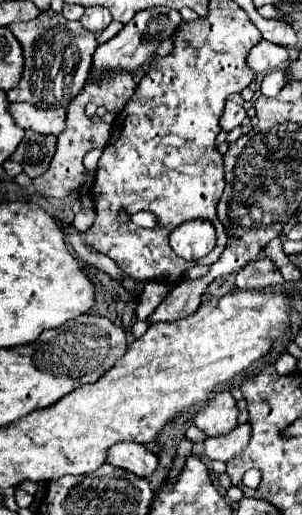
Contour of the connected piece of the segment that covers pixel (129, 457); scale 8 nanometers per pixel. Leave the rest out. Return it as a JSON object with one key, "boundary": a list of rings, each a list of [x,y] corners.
{"boundary":[[[118,443],[108,451],[108,463],[128,469],[138,477],[150,477],[158,471],[158,455],[140,443]]]}

